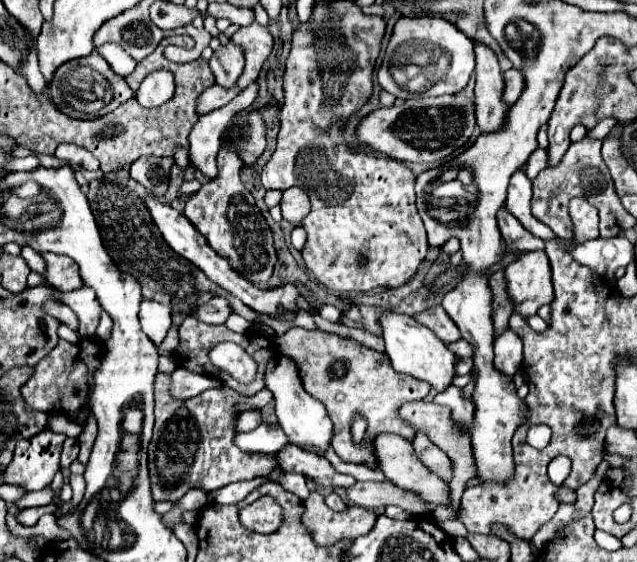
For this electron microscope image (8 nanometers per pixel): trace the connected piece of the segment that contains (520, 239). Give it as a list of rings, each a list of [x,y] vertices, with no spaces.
[[[501,209],[497,213],[499,219],[499,229],[503,235],[503,241],[507,245],[509,253],[517,253],[517,251],[533,251],[533,249],[543,249],[545,243],[537,237],[533,237],[517,219],[513,219],[511,213],[507,213],[505,209]]]

